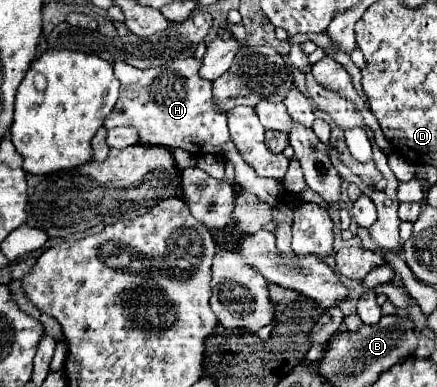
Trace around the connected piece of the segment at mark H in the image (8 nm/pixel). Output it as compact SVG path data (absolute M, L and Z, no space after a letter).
M192 58L186 60L178 60L166 68L150 68L150 70L140 70L136 66L130 66L126 62L116 62L114 64L114 74L120 80L120 98L114 106L114 110L106 116L104 126L116 128L116 126L134 126L142 138L142 144L154 144L154 146L164 146L164 148L184 148L188 152L192 152L194 156L202 156L202 154L214 154L220 156L222 160L228 160L234 164L236 168L236 182L240 186L246 186L248 190L252 190L258 198L262 198L264 202L268 202L270 206L278 206L280 200L284 198L284 186L282 182L270 182L270 178L258 178L254 174L254 170L250 170L250 166L246 166L246 162L242 160L240 152L236 150L234 142L230 140L228 134L228 122L226 122L226 112L220 112L214 106L214 96L212 96L212 82L200 78L198 70L200 70L202 62Z

